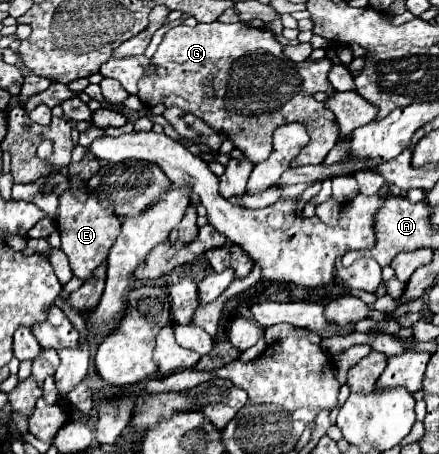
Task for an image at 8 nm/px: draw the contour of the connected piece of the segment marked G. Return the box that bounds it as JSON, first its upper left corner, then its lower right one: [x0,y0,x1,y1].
[138,22,340,168]

